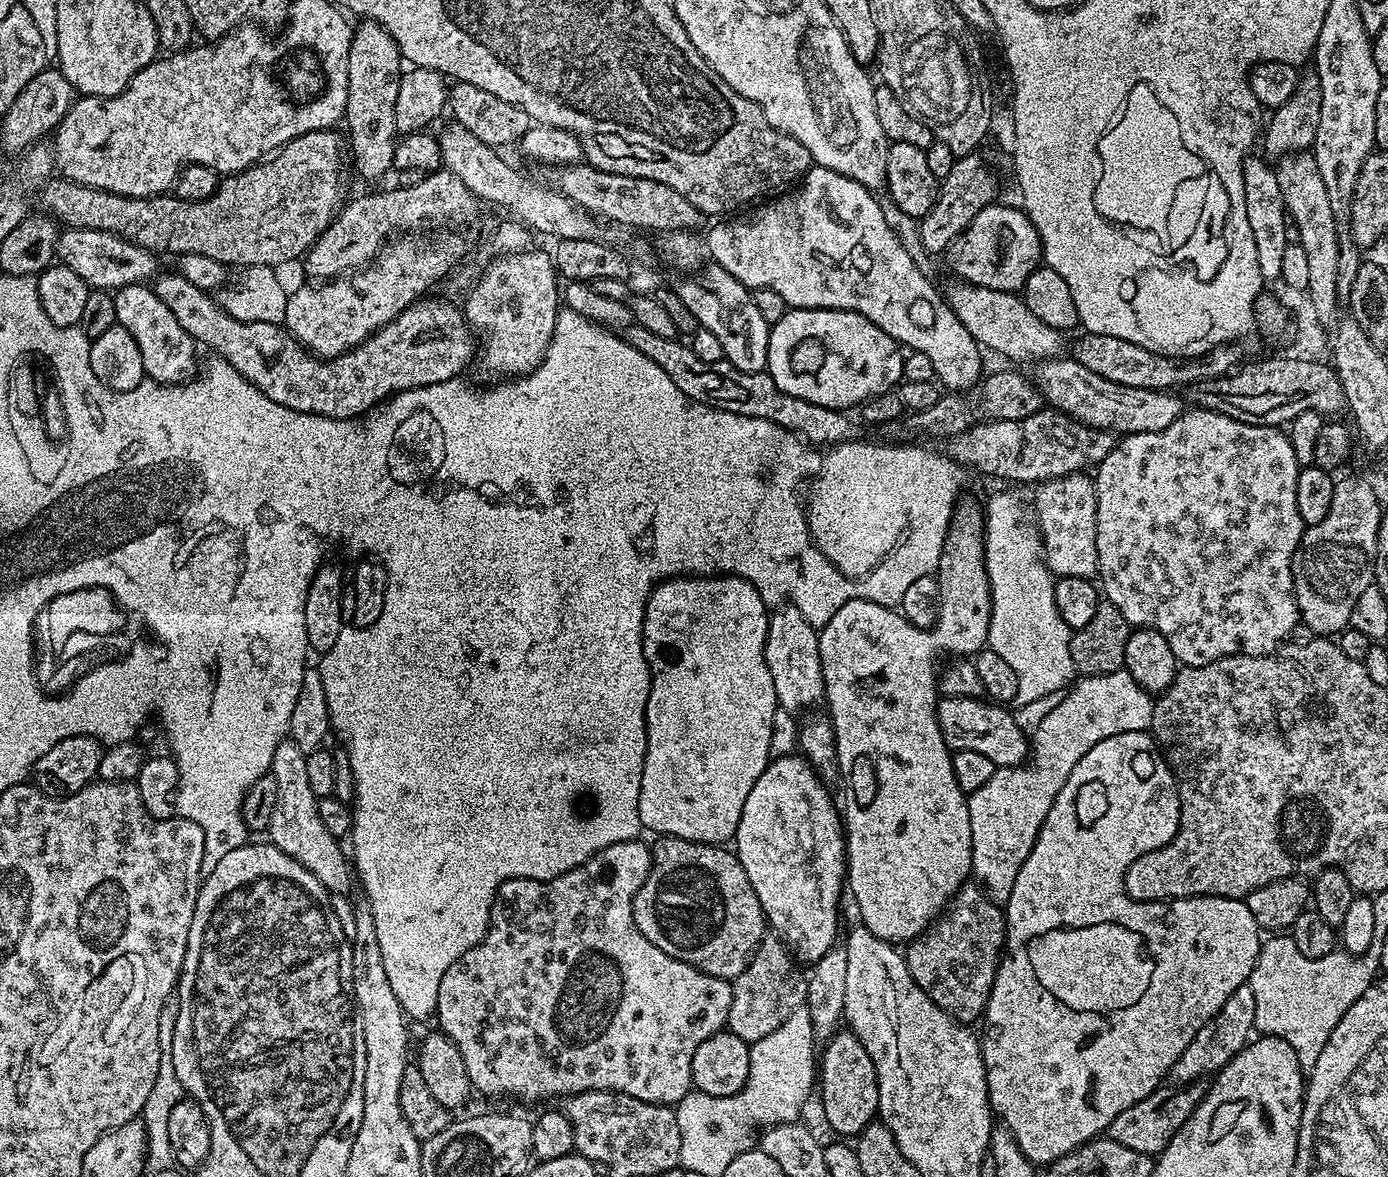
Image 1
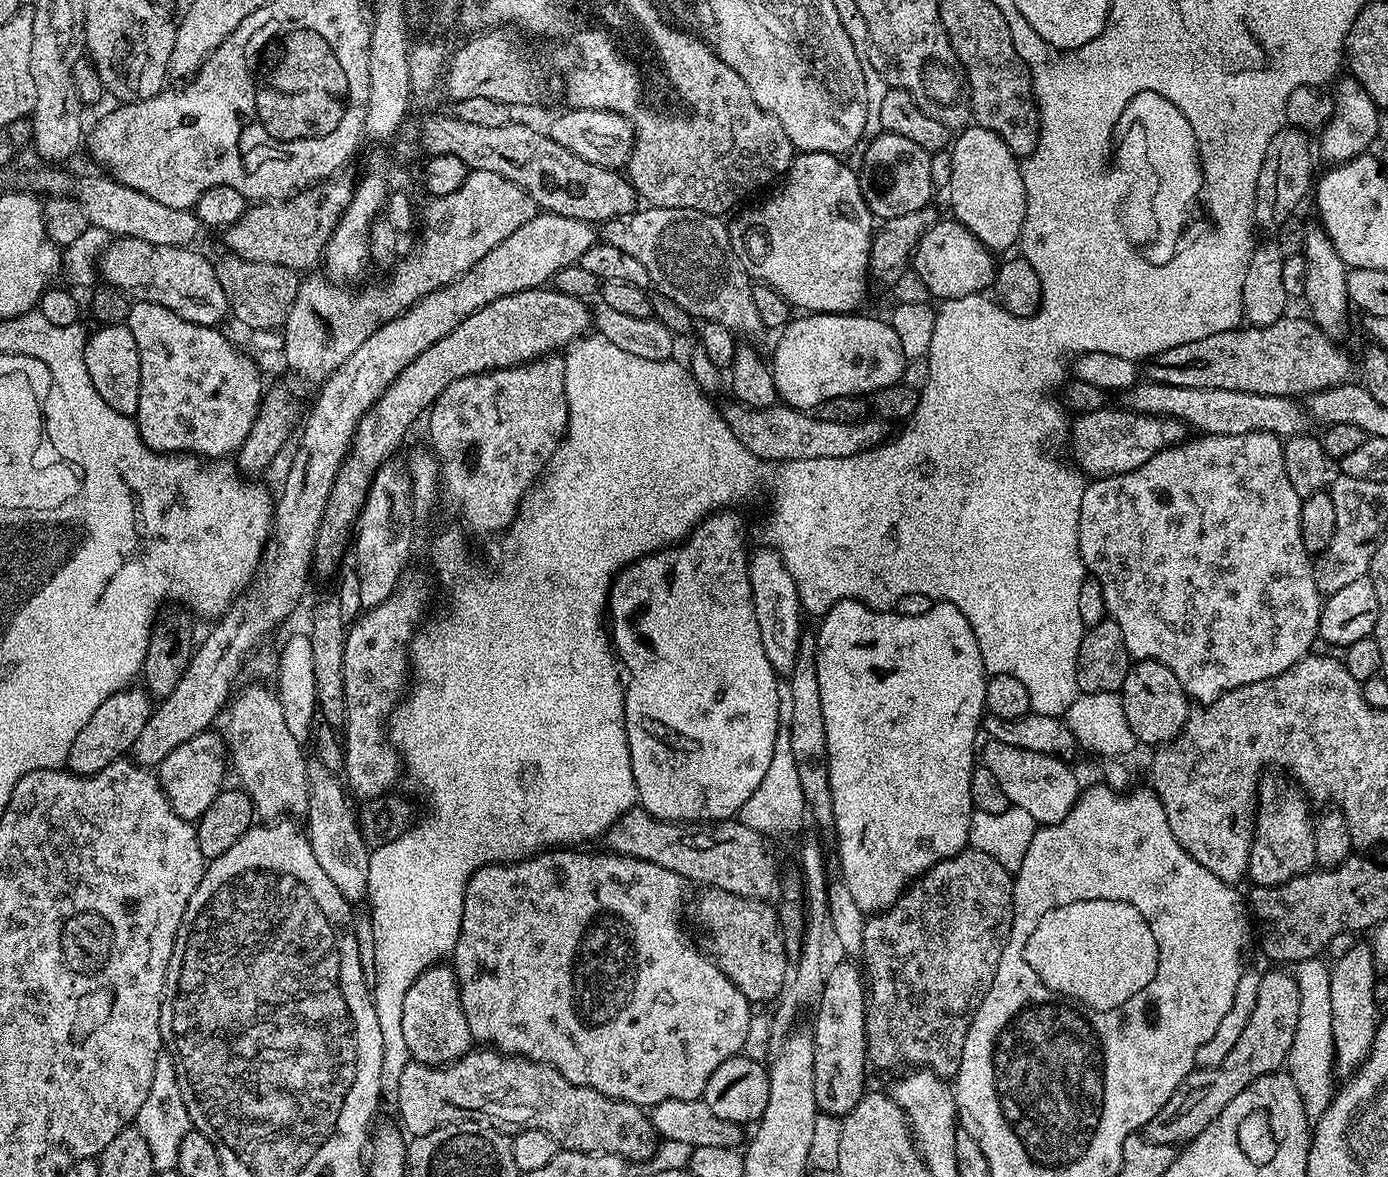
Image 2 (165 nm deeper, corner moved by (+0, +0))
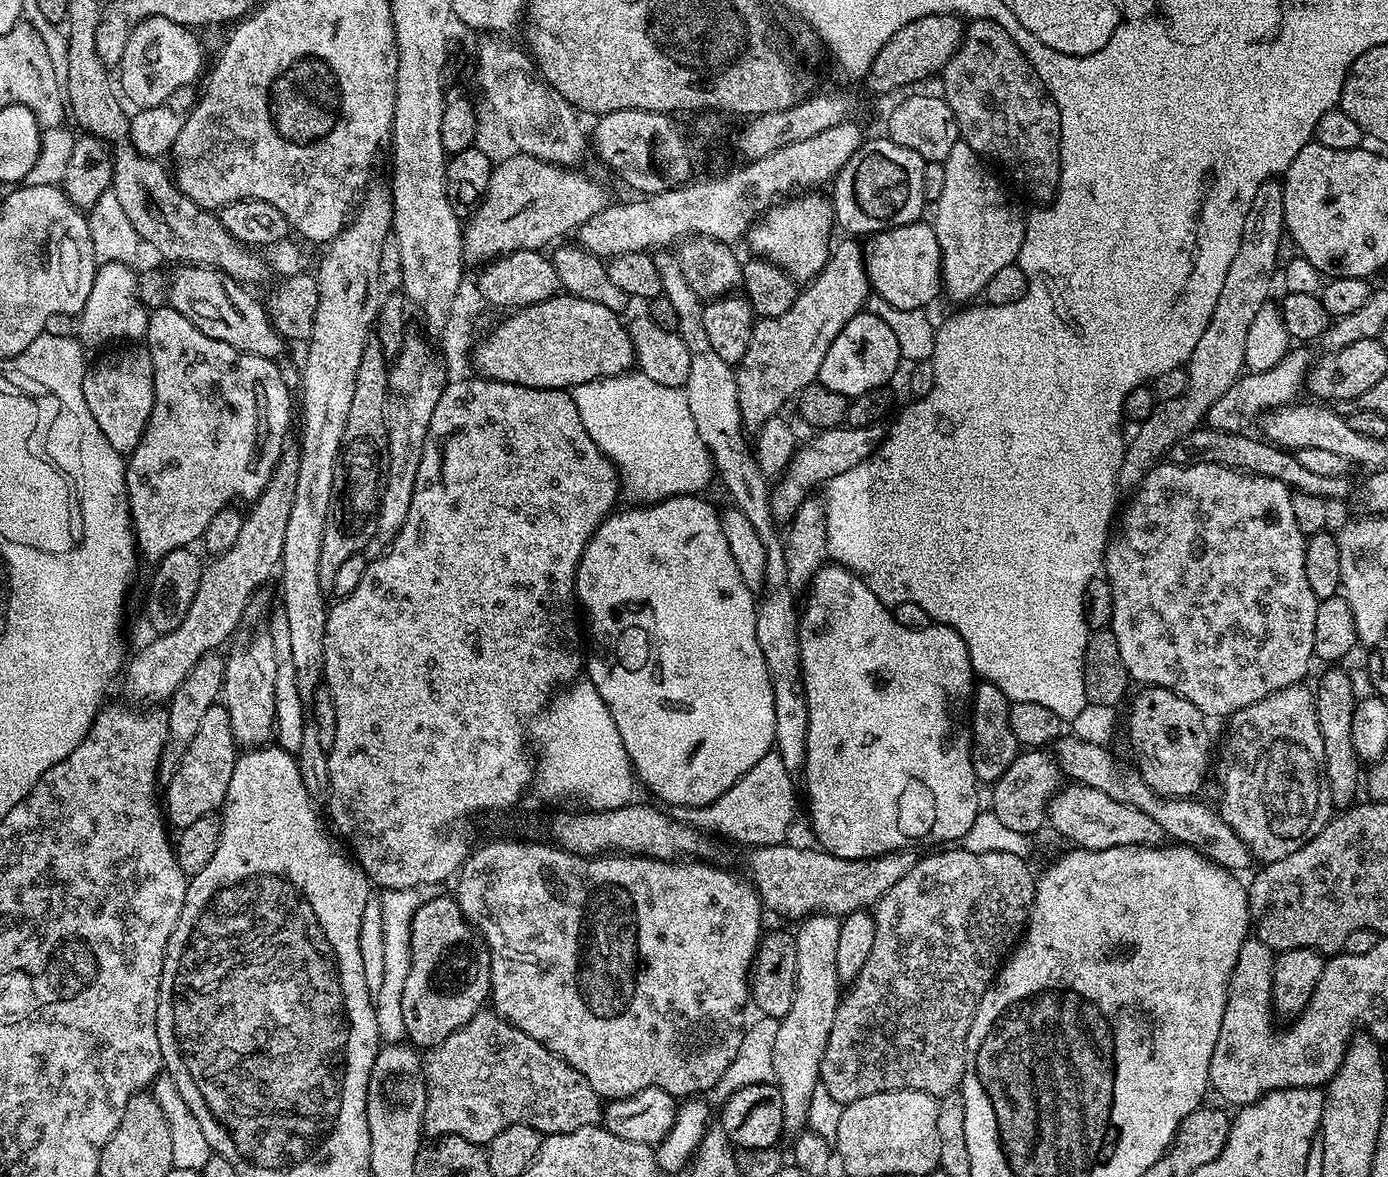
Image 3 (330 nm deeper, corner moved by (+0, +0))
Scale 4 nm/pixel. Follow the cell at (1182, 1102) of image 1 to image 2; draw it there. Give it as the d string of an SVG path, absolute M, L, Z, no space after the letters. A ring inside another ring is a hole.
M1288 970L1280 971L1284 972L1268 972L1257 979L1254 1010L1250 1010L1248 1024L1240 1029L1238 1042L1234 1042L1230 1054L1226 1054L1226 1058L1222 1058L1218 1066L1193 1070L1184 1079L1182 1086L1178 1086L1178 1090L1170 1094L1170 1102L1166 1102L1166 1106L1162 1106L1162 1110L1158 1110L1158 1114L1154 1114L1154 1118L1150 1118L1150 1122L1144 1125L1143 1135L1147 1136L1150 1142L1173 1146L1187 1144L1189 1140L1202 1134L1202 1130L1206 1130L1206 1126L1210 1126L1210 1122L1214 1122L1214 1118L1218 1118L1218 1114L1222 1114L1222 1110L1226 1110L1226 1106L1230 1106L1230 1102L1234 1102L1234 1098L1238 1098L1238 1094L1242 1094L1242 1090L1246 1090L1246 1086L1250 1086L1252 1080L1269 1076L1270 1073L1281 1071L1285 1067L1290 1046L1294 1042L1294 1030L1298 1030L1300 995L1295 975Z

